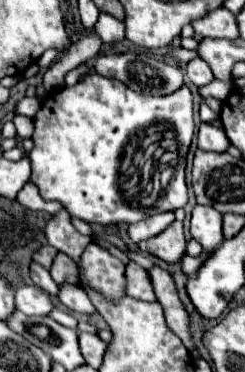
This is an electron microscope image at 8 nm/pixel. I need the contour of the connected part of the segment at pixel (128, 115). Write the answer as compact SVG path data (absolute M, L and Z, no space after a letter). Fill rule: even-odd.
M90 71L74 87L64 87L52 93L34 115L34 147L28 153L32 167L30 181L38 187L42 199L62 203L74 219L98 225L140 223L152 213L176 211L186 205L186 154L192 142L192 133L192 91L188 87L156 97L132 91L118 79L102 77ZM158 119L174 123L174 131L178 131L180 141L178 154L182 155L182 159L166 187L166 195L158 199L158 207L154 211L134 211L132 207L126 207L126 203L122 203L122 195L118 195L118 155L122 155L126 139L130 139L138 127L146 127L146 123L156 123Z

